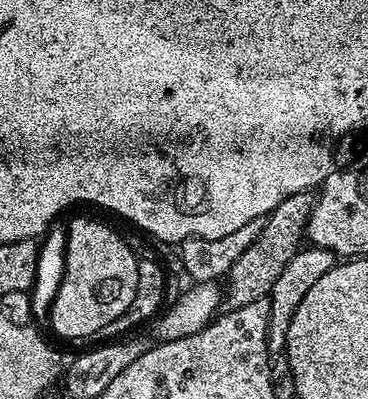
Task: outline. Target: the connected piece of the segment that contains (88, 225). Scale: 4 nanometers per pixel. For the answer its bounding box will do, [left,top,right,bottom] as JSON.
[52,218,138,338]

